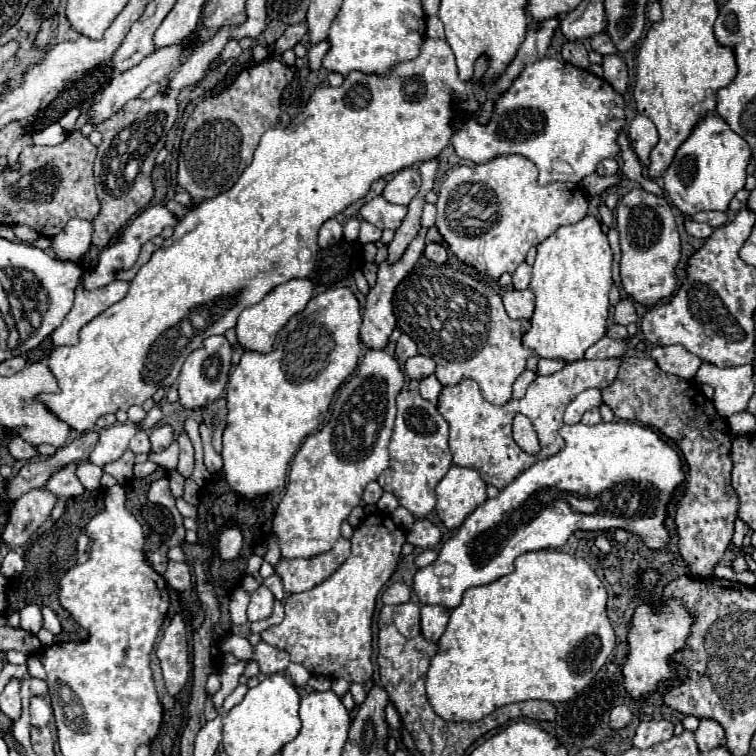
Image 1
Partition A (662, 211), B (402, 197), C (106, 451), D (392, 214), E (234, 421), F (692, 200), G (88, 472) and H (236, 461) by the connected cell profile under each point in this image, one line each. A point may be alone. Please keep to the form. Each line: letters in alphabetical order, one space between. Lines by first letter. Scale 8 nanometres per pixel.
A
B
C
D
E H
F
G

